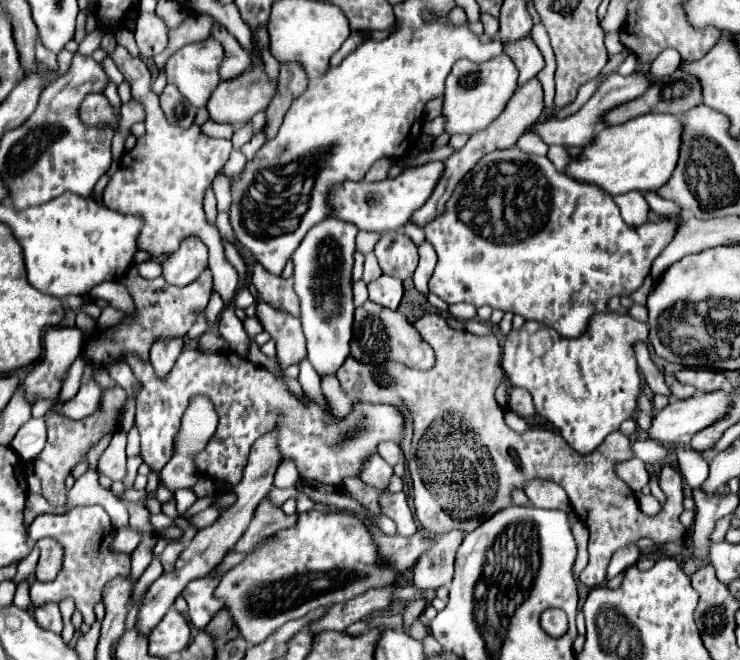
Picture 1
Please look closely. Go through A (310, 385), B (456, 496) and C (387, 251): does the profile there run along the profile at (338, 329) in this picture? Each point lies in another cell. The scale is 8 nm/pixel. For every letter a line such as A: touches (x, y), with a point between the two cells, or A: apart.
A: touches (313, 366)
B: touches (342, 363)
C: apart

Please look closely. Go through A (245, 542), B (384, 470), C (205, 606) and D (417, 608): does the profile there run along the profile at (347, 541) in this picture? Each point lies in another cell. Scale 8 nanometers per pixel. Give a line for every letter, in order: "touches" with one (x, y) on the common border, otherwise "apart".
A: touches (285, 529)
B: apart
C: touches (214, 591)
D: apart

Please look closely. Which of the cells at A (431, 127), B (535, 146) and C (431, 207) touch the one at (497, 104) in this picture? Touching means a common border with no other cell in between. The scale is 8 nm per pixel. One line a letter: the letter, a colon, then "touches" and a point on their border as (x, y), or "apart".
A: touches (445, 122)
B: apart
C: touches (498, 115)

